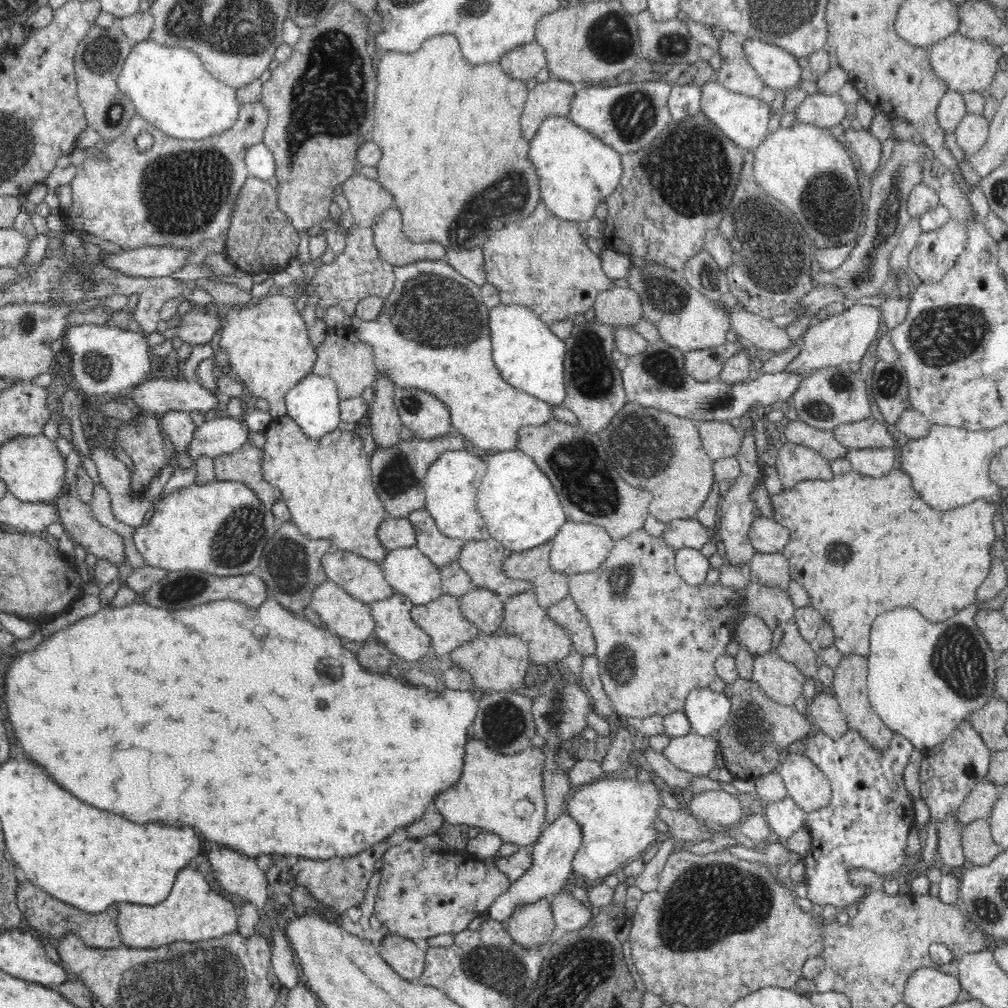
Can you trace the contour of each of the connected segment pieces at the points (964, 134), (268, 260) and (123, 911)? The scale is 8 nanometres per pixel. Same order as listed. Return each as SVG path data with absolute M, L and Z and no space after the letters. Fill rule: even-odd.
M966 113L962 119L954 133L965 155L971 156L986 144L989 136L989 122L982 114Z
M249 176L235 198L230 226L225 233L224 256L236 269L251 276L283 271L290 258L297 255L302 238L297 235L299 230L290 223L288 215L278 207L276 190L268 181Z
M195 867L178 872L174 888L160 904L117 905L117 930L121 942L131 948L167 946L170 942L201 942L213 940L238 931L238 909L235 903L212 891L208 880Z

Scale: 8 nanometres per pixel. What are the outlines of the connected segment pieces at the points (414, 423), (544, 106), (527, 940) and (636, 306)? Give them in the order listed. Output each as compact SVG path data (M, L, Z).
M395 387L394 403L402 426L412 430L414 436L432 439L450 433L450 413L440 399L424 391Z
M549 78L528 90L528 110L534 110L534 114L540 114L542 118L548 114L566 116L577 89L578 86L568 81Z
M544 897L516 907L506 926L508 934L523 948L532 950L548 946L555 927L550 898Z
M612 287L602 291L592 308L598 321L612 326L634 327L642 319L642 299L630 287Z

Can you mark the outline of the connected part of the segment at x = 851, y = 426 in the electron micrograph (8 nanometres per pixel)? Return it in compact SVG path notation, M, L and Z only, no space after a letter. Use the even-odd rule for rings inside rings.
M870 416L860 422L840 424L832 429L834 437L849 449L860 448L894 448L894 433L886 429L884 424Z

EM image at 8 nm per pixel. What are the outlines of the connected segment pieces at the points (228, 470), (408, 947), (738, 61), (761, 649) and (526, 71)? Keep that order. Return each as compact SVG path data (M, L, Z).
M249 442L238 450L214 458L216 480L222 482L240 482L259 497L268 508L281 501L280 490L271 486L263 476L262 462L264 449L257 448Z
M390 933L384 936L378 952L402 978L417 982L424 971L425 953L412 940Z
M724 32L719 40L722 65L718 82L728 90L744 96L759 97L765 87L760 75L751 68L743 52L745 38L740 34Z
M749 615L738 622L736 635L752 655L768 654L772 648L772 630L756 615Z
M532 42L504 54L497 62L515 79L527 81L547 67L546 54L538 42Z

